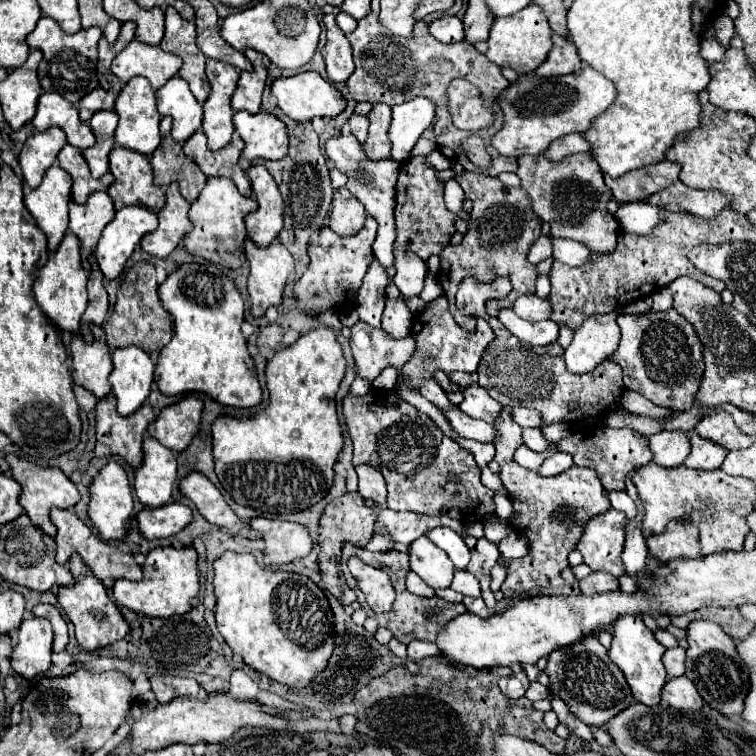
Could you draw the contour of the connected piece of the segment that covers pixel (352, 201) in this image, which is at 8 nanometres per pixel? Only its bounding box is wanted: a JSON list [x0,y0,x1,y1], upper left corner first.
[330,188,366,236]

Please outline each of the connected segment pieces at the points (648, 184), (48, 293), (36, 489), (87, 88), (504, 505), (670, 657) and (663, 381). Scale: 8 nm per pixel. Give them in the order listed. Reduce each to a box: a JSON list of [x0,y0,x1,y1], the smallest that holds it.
[[604,160,680,204],[34,232,86,334],[6,454,80,536],[28,16,102,104],[494,492,514,524],[664,648,686,678],[610,308,704,412]]

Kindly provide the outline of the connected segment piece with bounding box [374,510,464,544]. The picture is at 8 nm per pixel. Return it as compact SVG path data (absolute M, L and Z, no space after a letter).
M382 510L378 514L374 534L388 536L394 542L412 544L418 536L426 534L434 526L448 526L454 532L464 536L464 524L460 524L456 520L432 518L425 514L412 514L412 512L394 512L394 510Z

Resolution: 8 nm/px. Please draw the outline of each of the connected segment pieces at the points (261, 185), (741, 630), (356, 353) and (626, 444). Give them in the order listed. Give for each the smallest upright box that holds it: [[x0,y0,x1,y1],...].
[[244,164,284,246],[672,608,754,640],[350,322,414,380],[556,426,652,490]]

